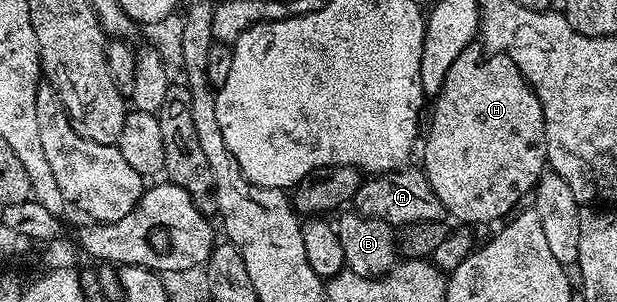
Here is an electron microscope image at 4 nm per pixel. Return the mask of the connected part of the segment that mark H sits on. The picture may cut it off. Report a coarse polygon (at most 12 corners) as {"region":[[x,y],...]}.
{"region":[[480,42],[423,139],[458,224],[504,220],[547,170],[543,105]]}

